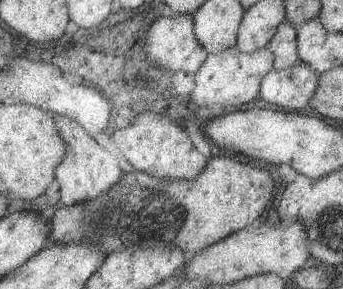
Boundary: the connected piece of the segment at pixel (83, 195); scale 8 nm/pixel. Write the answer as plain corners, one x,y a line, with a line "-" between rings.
53,113
53,116
55,124
58,124
59,132
62,132
67,143
65,160
59,164
56,170
63,204
73,206
73,204
95,200
95,198
107,194
115,184
121,182
127,170
125,162
112,146
101,146
78,120
61,114

